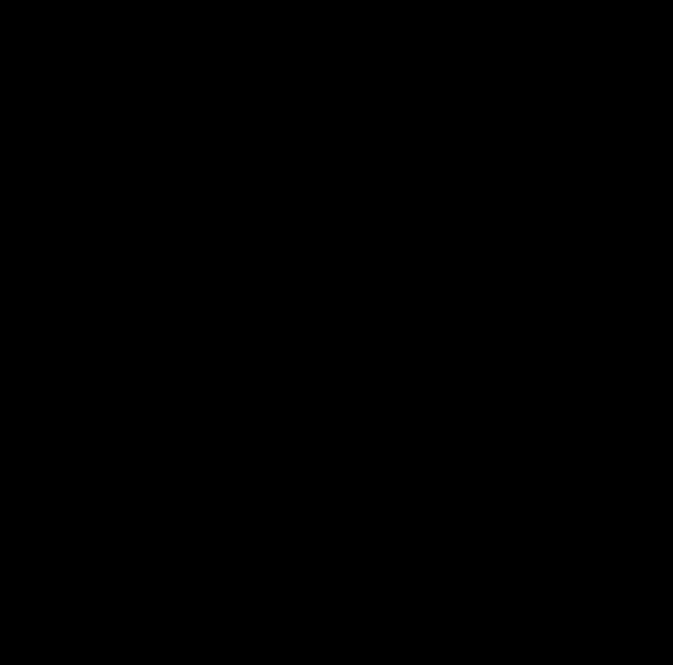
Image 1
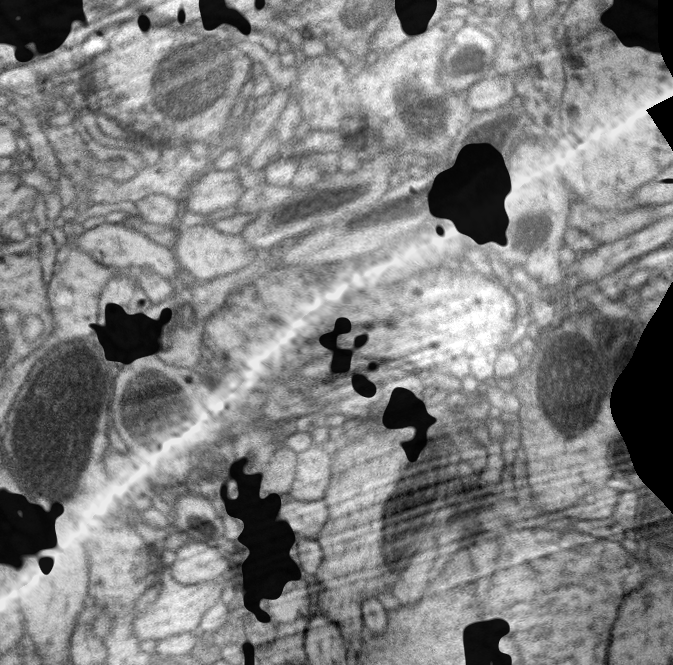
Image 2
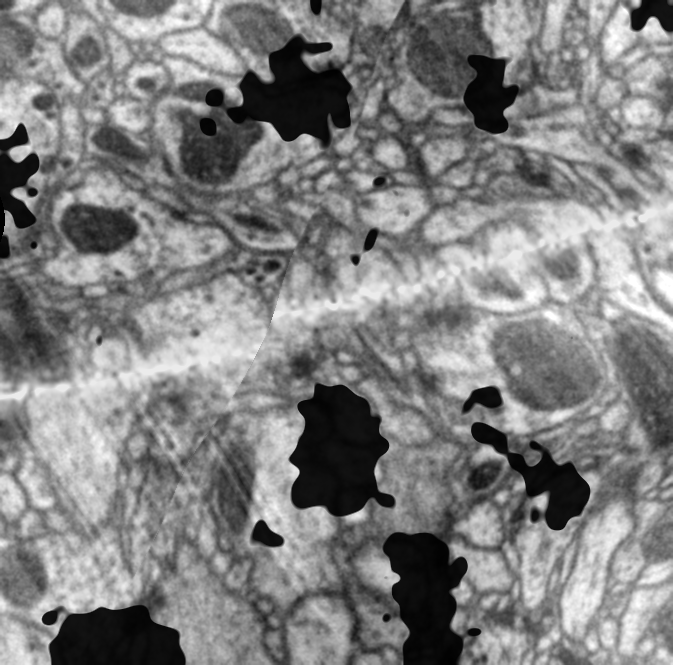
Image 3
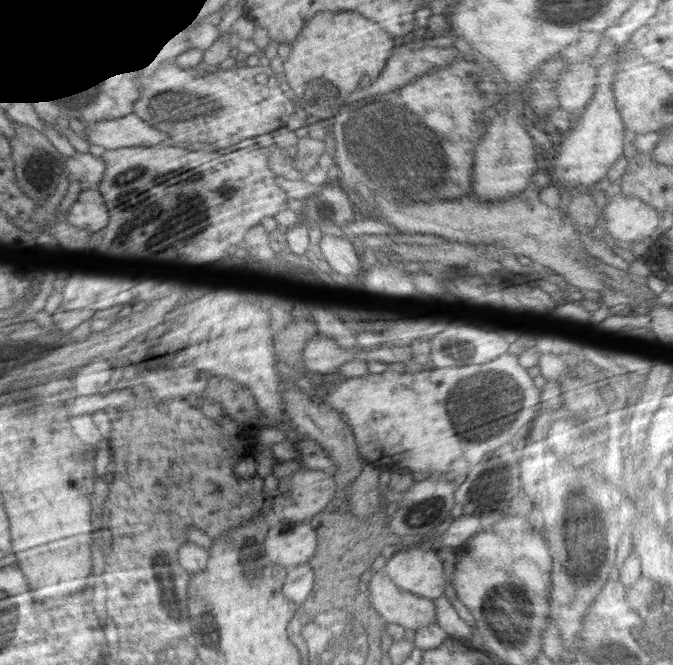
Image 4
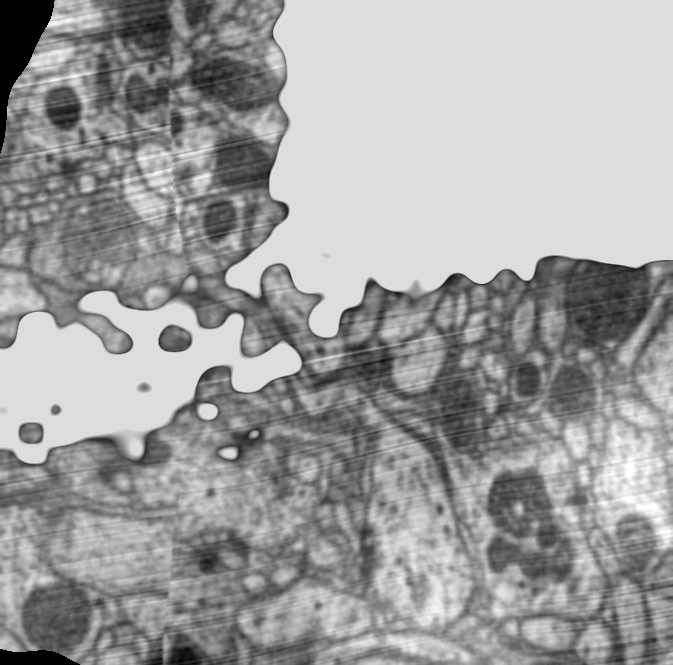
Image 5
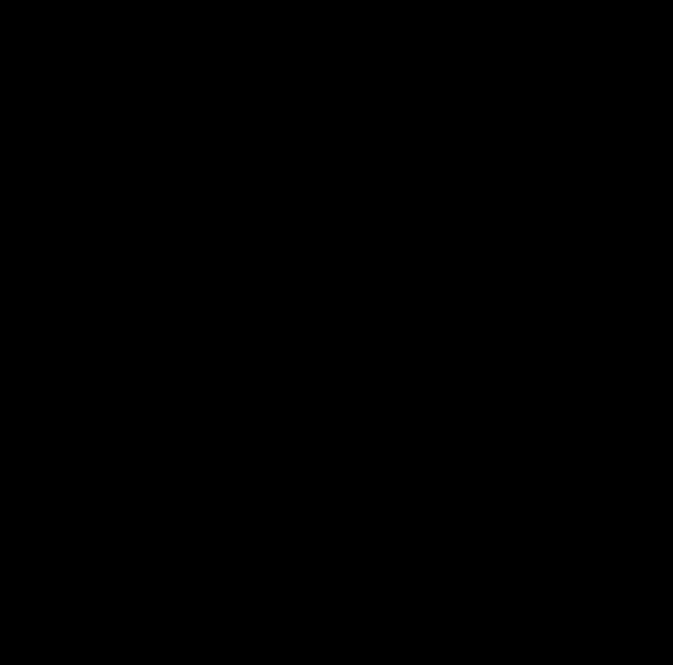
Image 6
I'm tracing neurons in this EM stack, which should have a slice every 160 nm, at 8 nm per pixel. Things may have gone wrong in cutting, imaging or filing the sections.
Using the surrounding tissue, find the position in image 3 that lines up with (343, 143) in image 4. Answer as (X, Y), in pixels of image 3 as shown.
(401, 55)

